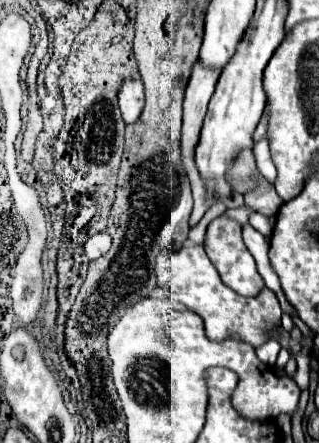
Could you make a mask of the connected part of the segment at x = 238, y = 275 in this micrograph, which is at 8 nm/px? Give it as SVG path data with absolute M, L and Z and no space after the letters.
M225 215L213 219L207 225L203 245L205 245L205 251L211 259L211 263L217 267L217 271L227 287L231 287L233 291L237 291L239 295L245 295L245 297L255 297L263 289L265 283L261 279L261 275L257 273L257 265L255 265L253 255L249 253L249 249L245 247L243 239L241 239L241 225L237 221L231 221Z

